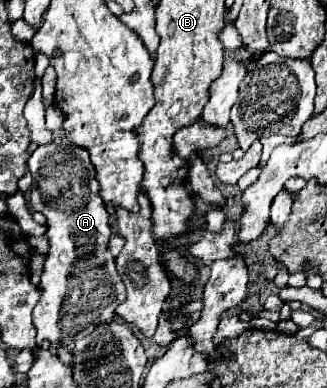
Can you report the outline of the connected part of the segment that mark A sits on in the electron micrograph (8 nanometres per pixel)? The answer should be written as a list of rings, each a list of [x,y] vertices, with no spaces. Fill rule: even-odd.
[[[45,144],[39,146],[29,158],[29,170],[35,178],[31,188],[31,208],[41,212],[47,218],[47,238],[49,250],[45,254],[43,274],[41,274],[41,298],[33,310],[33,326],[37,328],[37,342],[49,342],[51,354],[57,354],[57,344],[67,344],[69,340],[81,338],[83,334],[91,334],[95,326],[113,322],[115,308],[125,300],[125,286],[115,270],[115,258],[109,254],[109,212],[99,198],[99,182],[95,180],[95,168],[91,166],[87,150],[73,144]],[[81,252],[93,252],[89,258],[81,258]]]

